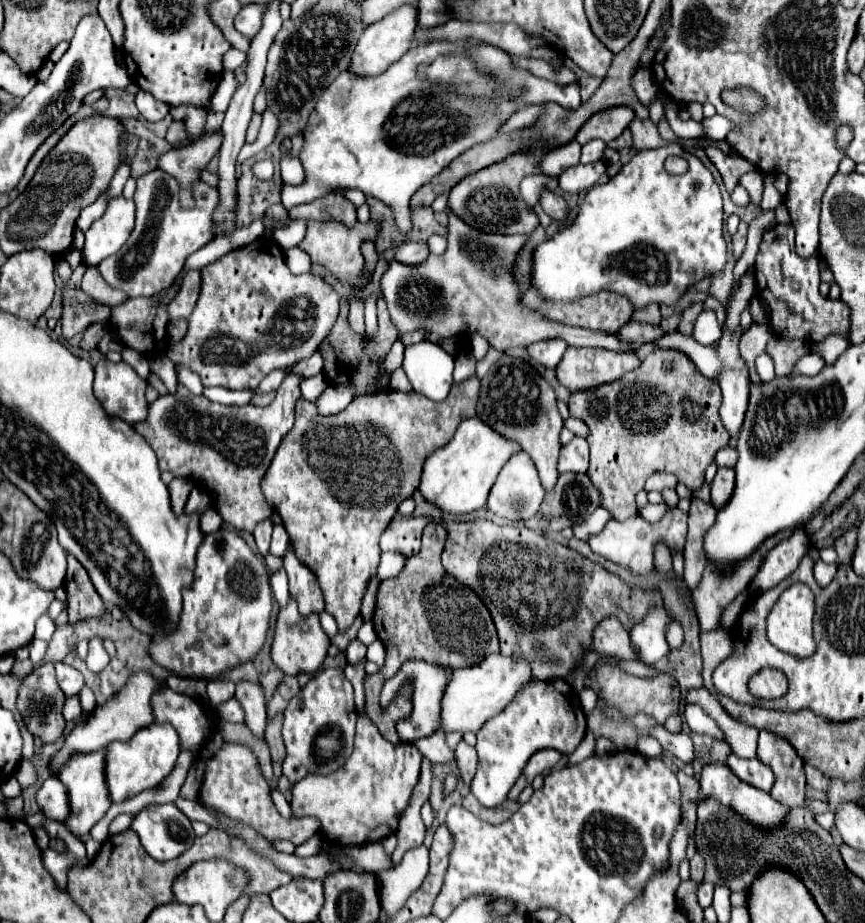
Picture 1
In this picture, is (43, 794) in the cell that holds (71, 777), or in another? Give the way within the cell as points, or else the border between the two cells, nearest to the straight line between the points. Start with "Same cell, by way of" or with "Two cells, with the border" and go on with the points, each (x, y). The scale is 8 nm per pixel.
Two cells, with the border (57, 774), (57, 778), (62, 781), (63, 786), (67, 787), (67, 796), (71, 809), (70, 816), (67, 816), (64, 822)

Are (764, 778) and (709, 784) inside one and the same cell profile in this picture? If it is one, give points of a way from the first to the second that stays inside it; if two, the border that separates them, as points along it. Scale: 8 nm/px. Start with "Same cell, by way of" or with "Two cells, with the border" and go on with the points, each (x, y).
Two cells, with the border (725, 763), (734, 772), (734, 775), (737, 775), (743, 782), (766, 793), (770, 792)

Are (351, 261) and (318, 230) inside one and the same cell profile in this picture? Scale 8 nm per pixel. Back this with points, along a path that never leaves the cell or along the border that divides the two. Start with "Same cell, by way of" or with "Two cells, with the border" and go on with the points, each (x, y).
Same cell, by way of (327, 255)

